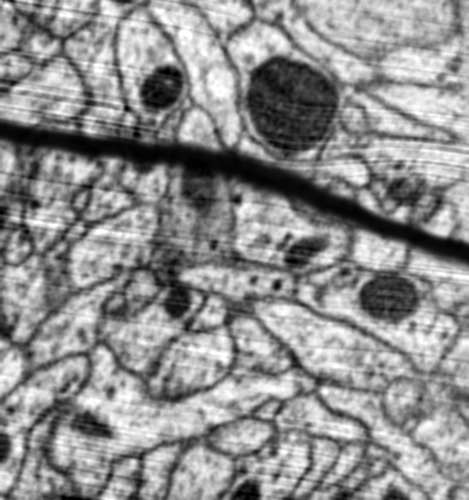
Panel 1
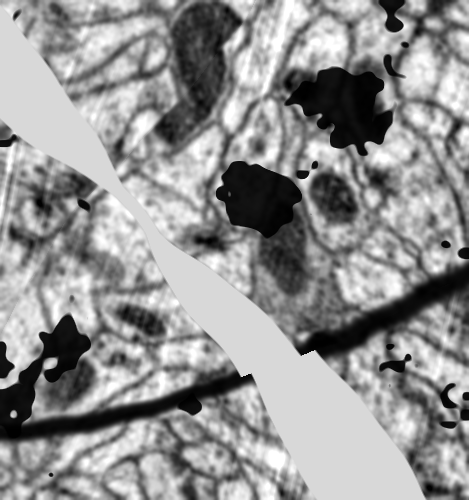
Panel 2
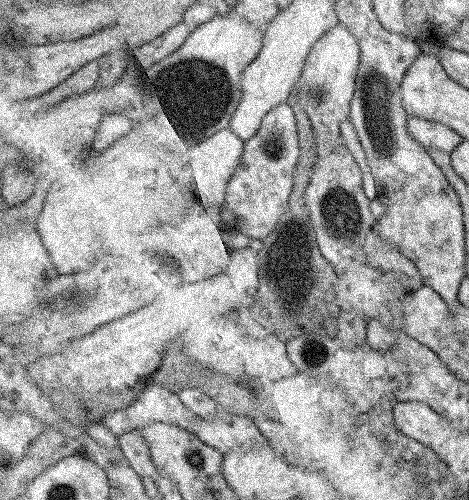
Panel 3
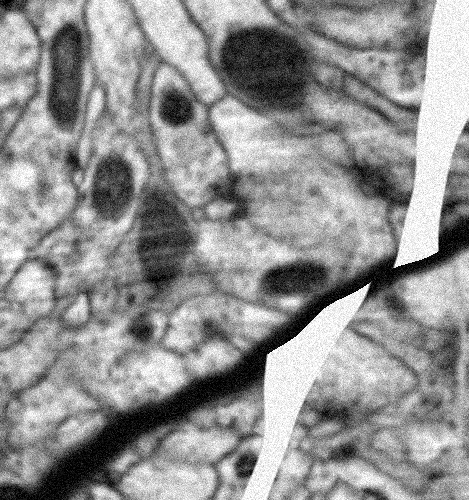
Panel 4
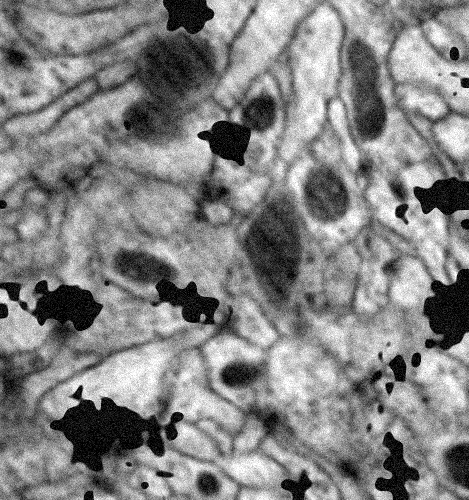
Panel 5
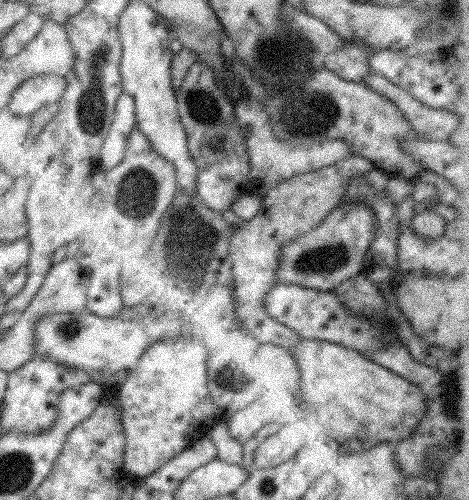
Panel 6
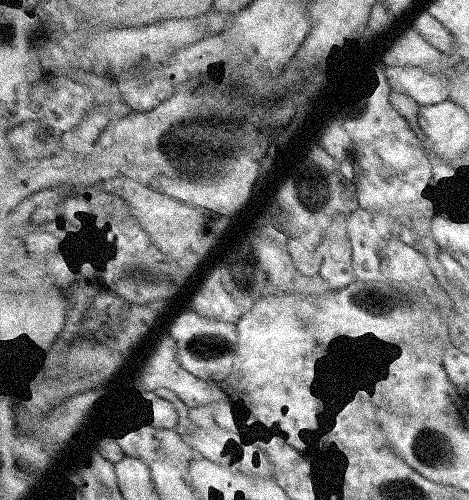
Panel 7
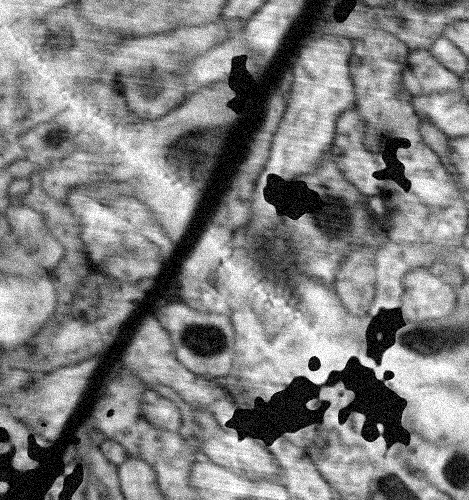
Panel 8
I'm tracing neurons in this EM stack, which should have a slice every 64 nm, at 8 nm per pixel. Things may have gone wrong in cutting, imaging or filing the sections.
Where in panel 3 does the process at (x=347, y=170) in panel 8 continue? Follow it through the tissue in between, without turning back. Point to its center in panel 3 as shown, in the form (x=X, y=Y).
(x=348, y=136)

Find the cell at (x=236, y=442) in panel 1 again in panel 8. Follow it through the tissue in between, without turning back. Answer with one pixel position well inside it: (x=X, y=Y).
(x=251, y=460)

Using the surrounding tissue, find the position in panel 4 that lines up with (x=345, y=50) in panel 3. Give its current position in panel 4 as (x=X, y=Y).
(x=98, y=7)

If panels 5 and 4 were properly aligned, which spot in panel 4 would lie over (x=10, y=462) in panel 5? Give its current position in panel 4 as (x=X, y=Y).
(x=444, y=443)

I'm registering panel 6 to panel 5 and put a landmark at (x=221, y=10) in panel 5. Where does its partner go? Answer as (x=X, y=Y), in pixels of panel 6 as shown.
(x=241, y=4)

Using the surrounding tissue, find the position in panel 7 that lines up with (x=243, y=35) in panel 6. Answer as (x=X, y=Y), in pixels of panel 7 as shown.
(x=264, y=74)

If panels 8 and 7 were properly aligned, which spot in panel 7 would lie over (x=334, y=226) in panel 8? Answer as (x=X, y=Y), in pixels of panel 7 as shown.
(x=314, y=198)

